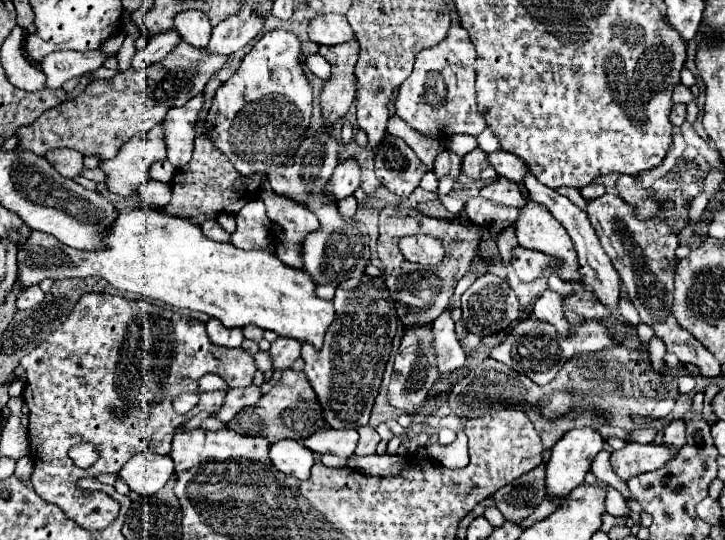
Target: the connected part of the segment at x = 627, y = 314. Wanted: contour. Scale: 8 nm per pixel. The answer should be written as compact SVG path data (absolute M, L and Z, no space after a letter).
M621 298L619 301L619 309L622 316L633 326L636 327L641 323L641 318L630 299Z

